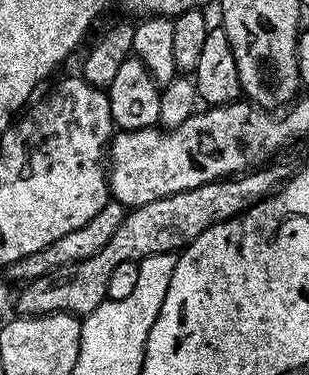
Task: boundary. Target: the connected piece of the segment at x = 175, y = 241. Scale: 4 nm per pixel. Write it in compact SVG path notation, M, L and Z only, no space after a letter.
M265 166L251 168L237 176L218 178L200 188L192 188L184 192L176 192L172 196L164 196L160 200L152 200L152 204L140 204L127 209L120 228L116 228L112 238L104 244L104 248L100 248L96 252L96 256L92 256L88 260L80 260L76 264L64 264L64 268L56 268L36 280L25 283L16 294L17 313L22 316L32 314L76 314L85 316L95 313L107 301L108 280L112 276L113 270L120 264L125 262L139 263L143 258L160 252L173 254L185 250L186 247L192 244L192 240L196 240L196 236L203 234L214 223L227 222L229 218L236 218L250 206L269 198L292 173L291 167Z

